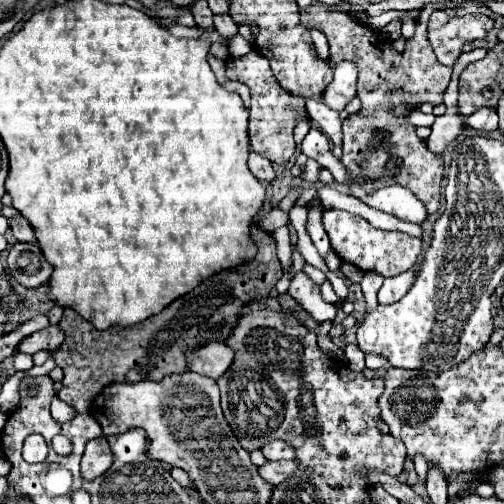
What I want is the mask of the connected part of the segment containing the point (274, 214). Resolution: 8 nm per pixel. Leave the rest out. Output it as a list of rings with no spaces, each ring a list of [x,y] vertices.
[[[274,208],[274,210],[270,210],[270,212],[266,214],[266,218],[260,218],[256,224],[258,224],[262,230],[266,230],[266,232],[274,232],[276,228],[286,226],[286,222],[288,222],[288,214],[282,212],[282,210],[278,210],[278,208]]]

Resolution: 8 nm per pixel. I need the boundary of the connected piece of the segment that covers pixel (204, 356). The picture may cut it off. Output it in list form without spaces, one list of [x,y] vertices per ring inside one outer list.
[[[206,344],[198,352],[190,352],[190,370],[208,376],[220,378],[234,362],[234,350],[226,344]]]

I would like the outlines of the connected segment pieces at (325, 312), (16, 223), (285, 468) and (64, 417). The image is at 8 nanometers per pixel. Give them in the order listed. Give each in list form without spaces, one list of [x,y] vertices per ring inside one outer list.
[[[298,272],[288,288],[288,294],[316,320],[316,322],[326,322],[334,320],[336,316],[336,306],[328,304],[322,300],[318,284],[314,284],[306,274]]]
[[[24,216],[12,218],[12,220],[10,220],[10,228],[12,228],[14,238],[16,238],[18,242],[36,242],[34,228],[30,226],[30,222],[28,222]]]
[[[278,460],[278,462],[266,462],[264,466],[260,466],[262,478],[266,478],[270,484],[278,486],[284,480],[288,480],[292,474],[296,474],[300,470],[300,462],[294,460]]]
[[[58,398],[52,400],[52,418],[54,418],[56,422],[70,422],[76,414],[78,414],[78,412],[76,412],[70,404],[66,404],[66,402],[58,400]]]

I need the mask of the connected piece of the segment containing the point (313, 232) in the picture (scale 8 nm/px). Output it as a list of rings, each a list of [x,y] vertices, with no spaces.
[[[314,196],[312,206],[308,206],[308,222],[306,222],[306,232],[310,234],[312,244],[316,246],[318,254],[320,254],[320,256],[326,256],[332,248],[330,248],[330,242],[328,242],[326,230],[324,230],[324,226],[322,226],[322,212],[324,212],[324,208],[320,206],[320,198],[318,198],[318,196]]]

